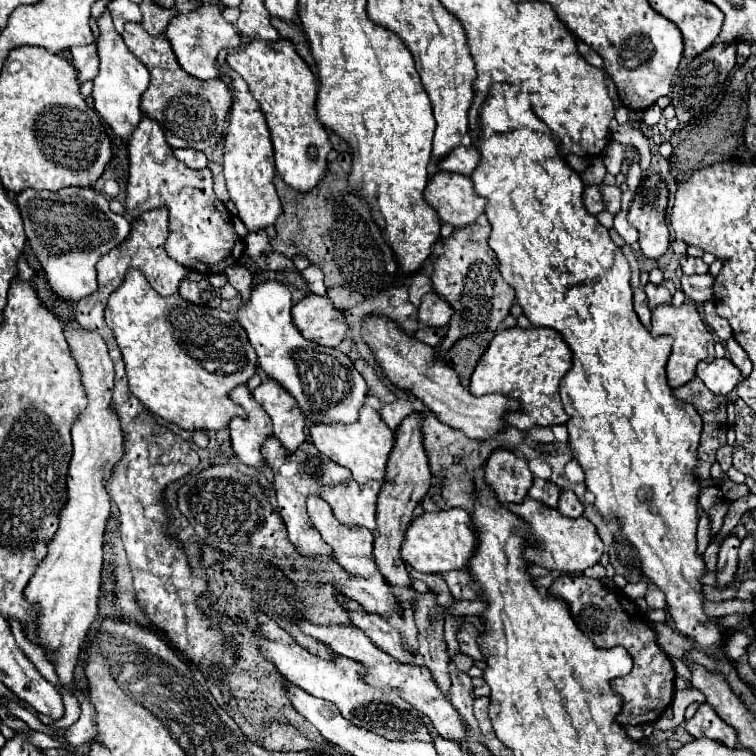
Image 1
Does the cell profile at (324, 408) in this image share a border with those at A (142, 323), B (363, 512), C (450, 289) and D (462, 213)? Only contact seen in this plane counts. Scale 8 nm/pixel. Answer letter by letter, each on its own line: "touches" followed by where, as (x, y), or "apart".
A: touches (248, 340)
B: apart
C: apart
D: apart

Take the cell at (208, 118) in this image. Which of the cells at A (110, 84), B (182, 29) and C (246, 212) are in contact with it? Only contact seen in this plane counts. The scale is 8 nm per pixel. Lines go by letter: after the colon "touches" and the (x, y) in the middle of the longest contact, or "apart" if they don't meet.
A: touches (143, 65)
B: touches (182, 67)
C: touches (227, 118)

